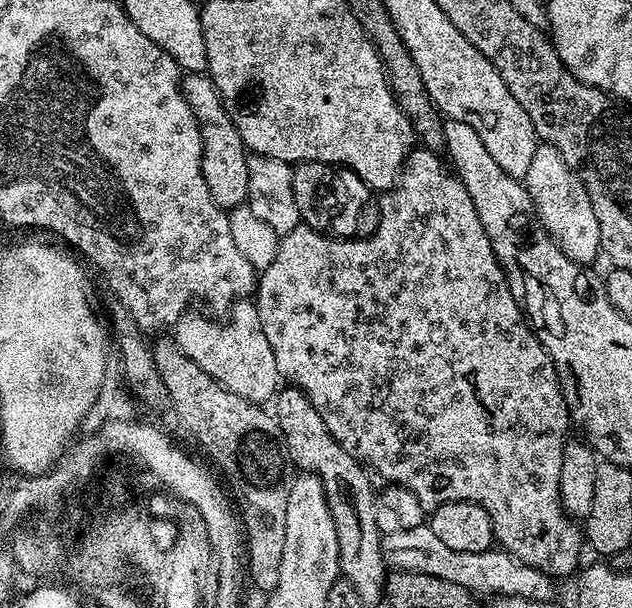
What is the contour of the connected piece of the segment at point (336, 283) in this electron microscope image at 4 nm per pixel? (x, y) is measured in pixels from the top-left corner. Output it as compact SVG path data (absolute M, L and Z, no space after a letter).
M426 148L408 154L400 178L390 191L381 196L384 198L380 201L380 222L369 237L360 235L355 239L341 239L319 229L311 229L303 223L296 225L294 231L283 234L278 255L274 255L274 263L270 263L270 267L262 270L258 277L254 294L258 319L262 319L262 331L266 331L266 339L270 343L270 351L274 351L274 363L281 378L306 394L310 403L318 407L318 415L322 415L326 431L330 431L330 435L334 435L334 439L338 439L340 446L350 451L356 461L371 470L377 478L380 476L381 482L399 486L404 491L409 489L425 511L437 509L442 507L442 503L451 501L478 503L486 515L490 515L495 544L505 553L517 557L530 567L538 567L538 571L550 578L568 577L581 568L580 545L582 549L581 526L565 513L560 502L562 451L570 426L568 405L560 390L554 363L546 347L542 347L536 333L529 327L528 318L518 307L494 247L490 247L490 239L486 231L482 231L482 219L478 219L478 211L474 211L470 191L466 191L464 184L442 157L440 162L440 157L439 152Z

